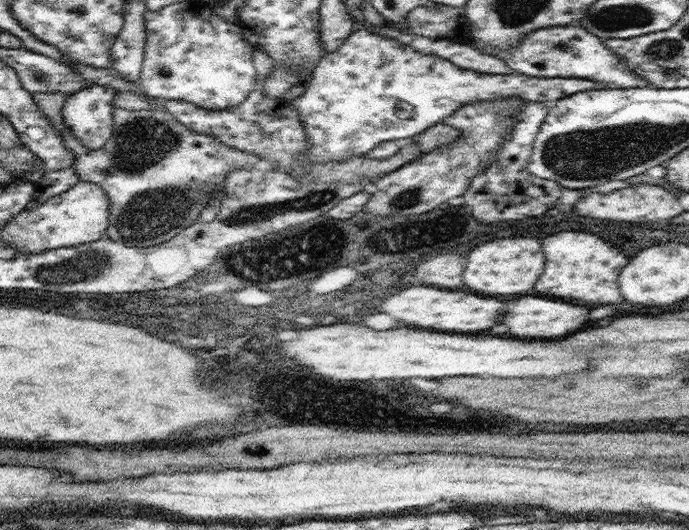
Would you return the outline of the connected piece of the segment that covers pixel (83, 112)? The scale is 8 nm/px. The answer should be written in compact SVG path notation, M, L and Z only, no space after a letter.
M90 84L88 87L70 95L62 106L64 123L74 133L74 137L80 140L82 145L92 149L100 149L108 142L114 129L114 105L113 100L117 90L110 85Z

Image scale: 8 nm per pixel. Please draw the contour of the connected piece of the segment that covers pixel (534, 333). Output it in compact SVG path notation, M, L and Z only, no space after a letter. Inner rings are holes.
M524 296L520 300L516 300L514 304L508 306L506 314L502 316L502 326L506 326L506 334L520 338L520 340L528 340L528 338L560 338L562 334L570 334L576 332L584 320L588 318L588 310L584 306L576 306L576 304L564 304L558 300L544 300L544 298L532 298L532 296Z

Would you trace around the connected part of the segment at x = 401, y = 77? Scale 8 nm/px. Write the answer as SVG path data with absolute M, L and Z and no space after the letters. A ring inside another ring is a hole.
M362 29L353 32L340 44L336 52L321 56L318 67L308 80L302 82L304 93L286 102L300 116L306 132L306 151L298 155L300 166L308 168L312 164L326 164L336 160L348 160L354 156L365 155L376 145L387 141L402 143L416 137L426 128L452 116L458 108L470 102L496 100L496 98L524 98L528 102L540 101L553 104L566 96L588 89L606 87L602 82L584 78L544 78L511 72L510 74L488 74L477 70L462 68L440 58L438 55L422 53L410 45L390 39L378 31Z

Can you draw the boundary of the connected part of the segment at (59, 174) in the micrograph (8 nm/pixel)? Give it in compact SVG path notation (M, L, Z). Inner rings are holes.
M73 167L64 170L45 171L44 176L35 183L32 200L28 202L28 208L37 208L38 204L68 190L74 183L78 183L79 176Z

